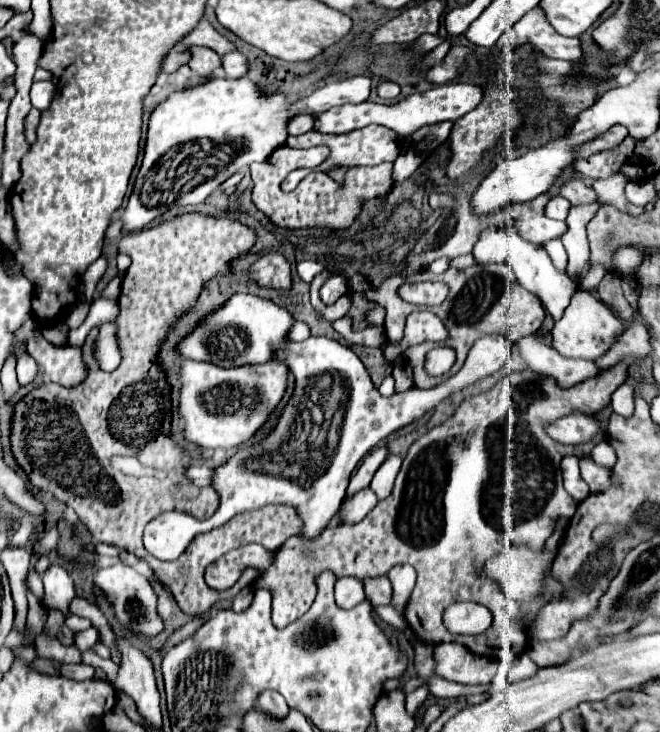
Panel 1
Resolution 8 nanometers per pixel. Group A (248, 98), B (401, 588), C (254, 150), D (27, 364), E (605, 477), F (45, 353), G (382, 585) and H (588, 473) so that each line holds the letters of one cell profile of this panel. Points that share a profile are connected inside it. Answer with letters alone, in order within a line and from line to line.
A C
B
D
E H
F
G

